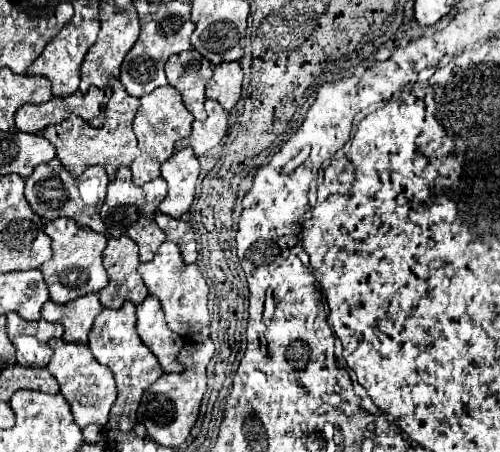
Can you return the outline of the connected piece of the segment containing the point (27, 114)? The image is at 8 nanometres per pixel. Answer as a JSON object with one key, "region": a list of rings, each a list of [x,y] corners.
{"region":[[[74,92],[70,96],[54,96],[44,104],[20,106],[16,110],[16,128],[22,132],[38,134],[48,124],[58,124],[72,114],[88,120],[96,128],[104,124],[104,112],[100,110],[100,106],[88,106],[84,102],[84,96],[80,92]]]}

